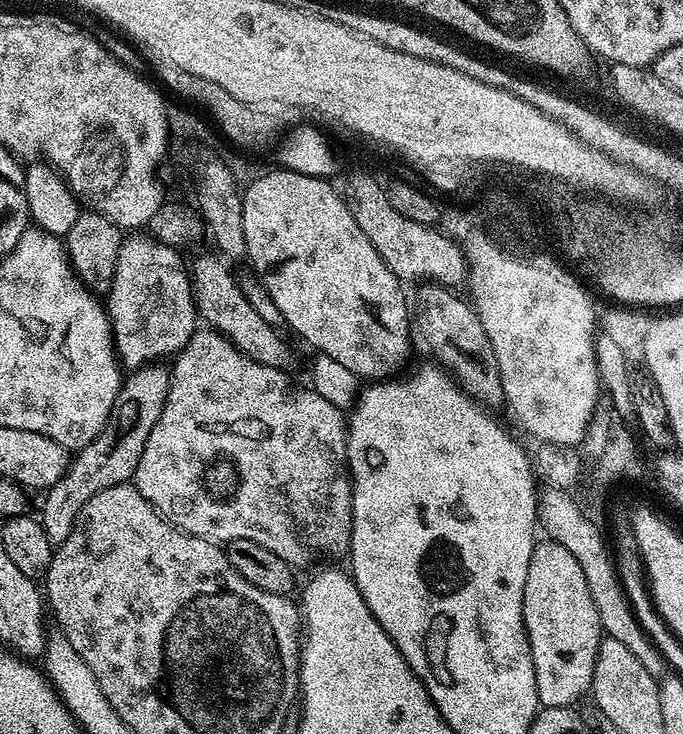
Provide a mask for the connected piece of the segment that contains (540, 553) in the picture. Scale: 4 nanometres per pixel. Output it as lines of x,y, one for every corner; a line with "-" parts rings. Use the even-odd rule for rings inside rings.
544,538
533,547
530,566
526,570
522,614
524,629
530,642
530,654
534,658
534,678
541,708
566,708
575,705
575,700
592,687
596,655
602,639
600,616
593,591
593,585
583,576
580,562
564,546

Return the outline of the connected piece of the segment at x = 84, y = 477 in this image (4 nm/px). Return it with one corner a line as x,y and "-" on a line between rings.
160,362
145,364
123,377
106,426
94,442
71,457
66,474
62,474
62,478
43,493
44,505
38,511
38,519
54,546
62,545
66,538
70,538
81,510
90,498
94,498
94,494
102,494
102,490
110,490
110,486
129,483
135,477
138,458
142,458
142,450
146,450
146,438
150,438
150,430
154,430
154,426
158,426
158,418
162,418
172,385
169,369
164,367

